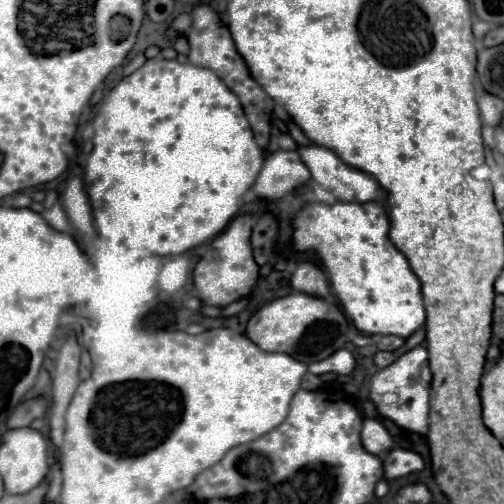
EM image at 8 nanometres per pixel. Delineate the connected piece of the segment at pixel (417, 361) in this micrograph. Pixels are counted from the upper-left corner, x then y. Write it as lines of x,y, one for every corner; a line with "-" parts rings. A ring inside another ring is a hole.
416,346
404,352
396,362
378,370
370,382
370,400
376,404
380,416
394,420
402,430
426,434
428,432
428,412
430,412
430,382
432,372
428,366
428,350
-
410,378
416,378
412,384

